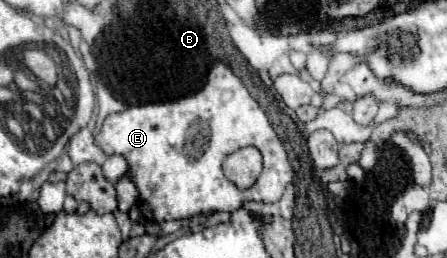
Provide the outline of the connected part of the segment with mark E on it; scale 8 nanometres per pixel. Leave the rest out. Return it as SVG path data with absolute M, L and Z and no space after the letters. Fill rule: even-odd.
M216 63L208 75L206 85L190 97L182 97L180 101L170 101L170 103L128 107L122 113L114 113L106 117L100 133L96 135L96 145L100 145L108 155L120 153L126 157L128 171L140 191L138 207L146 221L158 221L158 223L170 219L186 219L206 211L236 211L242 207L244 201L276 203L282 197L286 185L292 183L294 177L292 165L286 159L286 151L276 131L272 129L268 117L258 107L258 103L250 97L244 83L224 63ZM250 145L262 153L264 169L250 189L240 191L224 177L220 165L230 153Z

